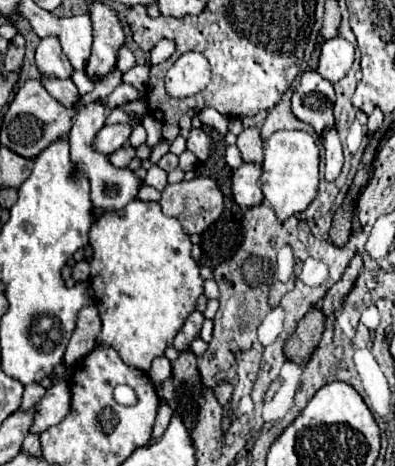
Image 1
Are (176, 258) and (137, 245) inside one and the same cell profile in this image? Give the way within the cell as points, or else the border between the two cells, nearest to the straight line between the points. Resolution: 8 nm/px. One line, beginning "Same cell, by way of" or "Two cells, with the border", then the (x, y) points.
Same cell, by way of (156, 255)

